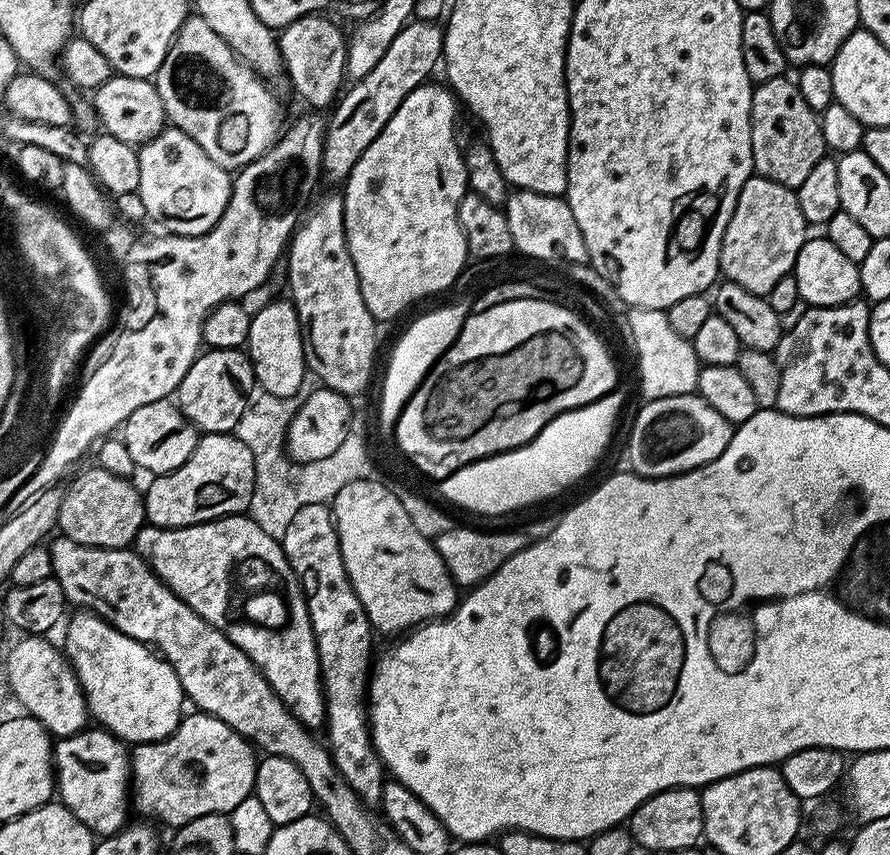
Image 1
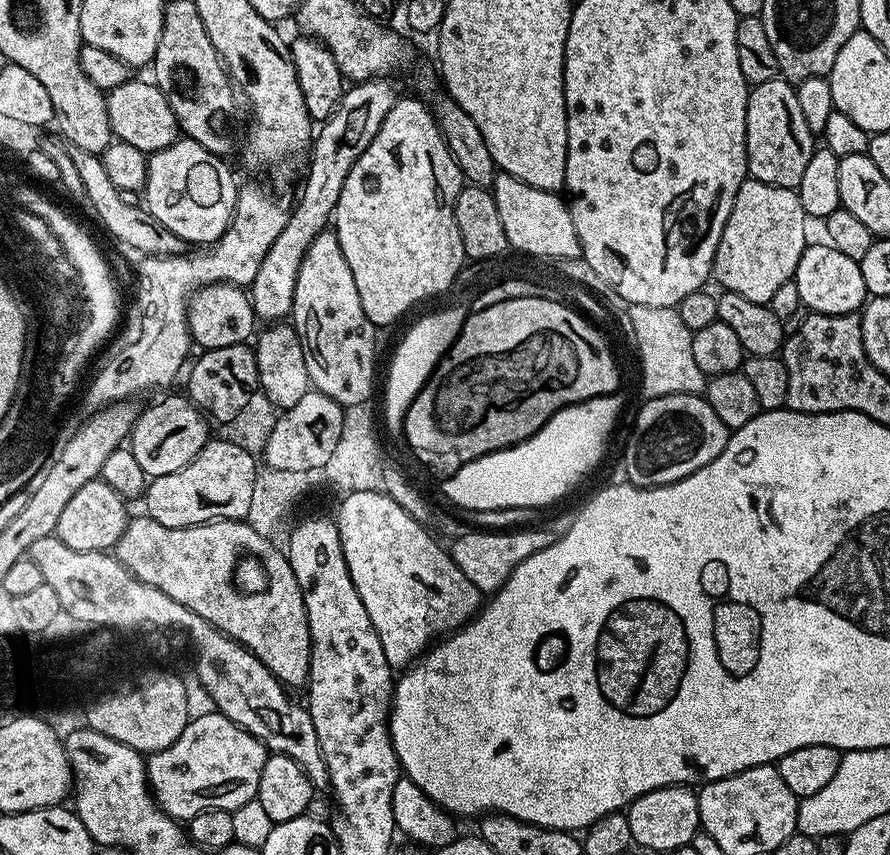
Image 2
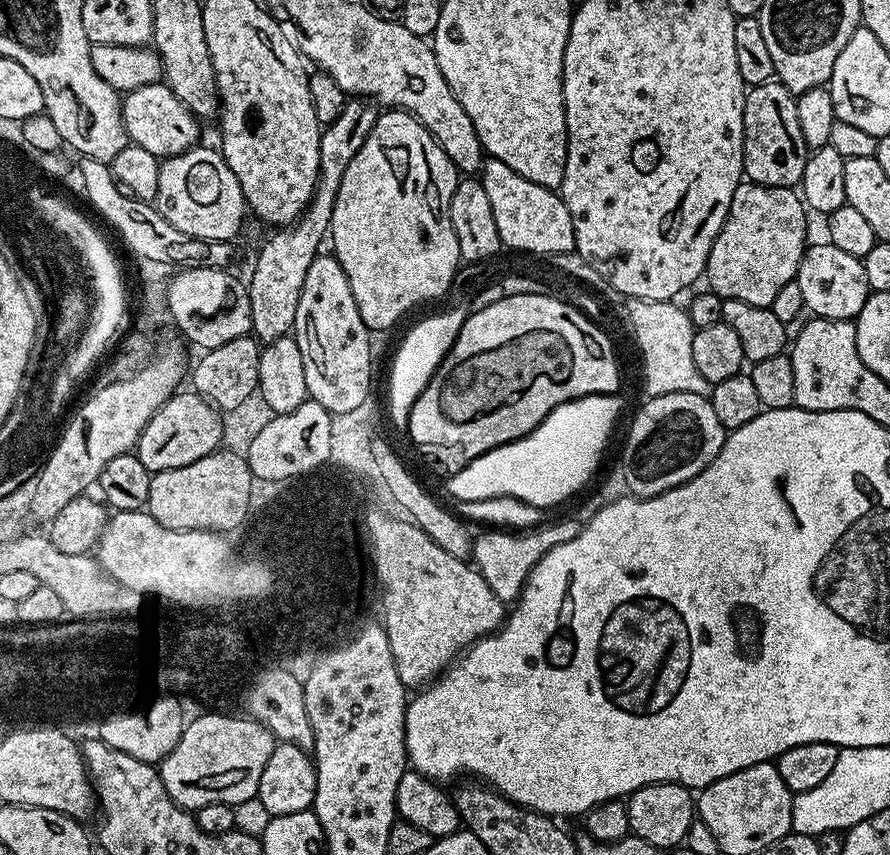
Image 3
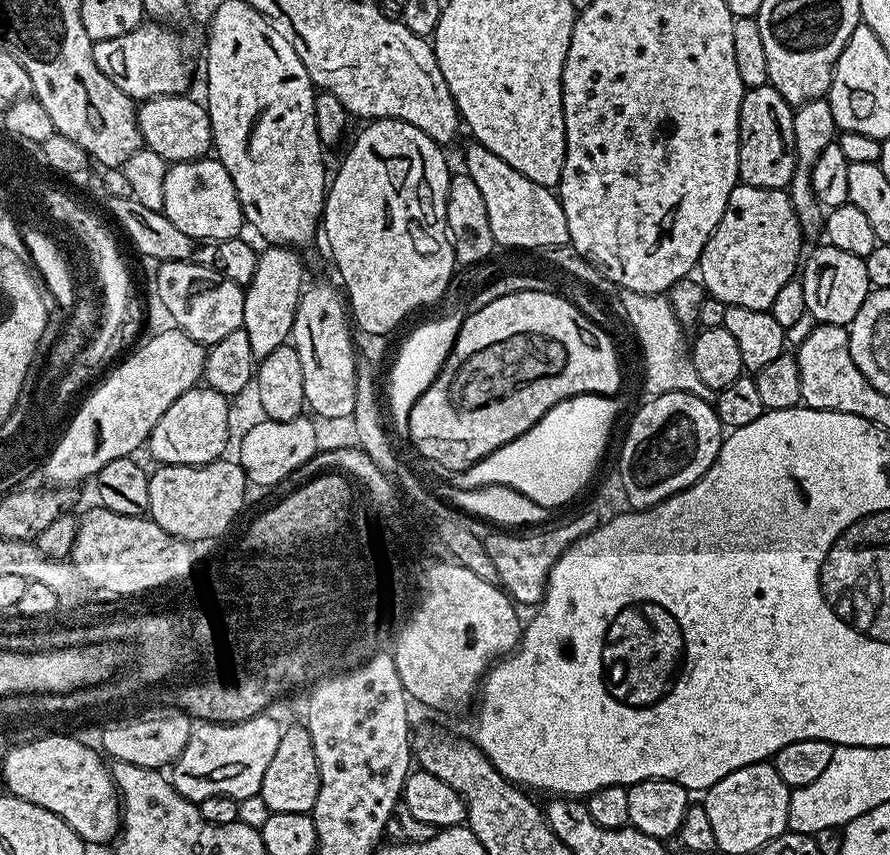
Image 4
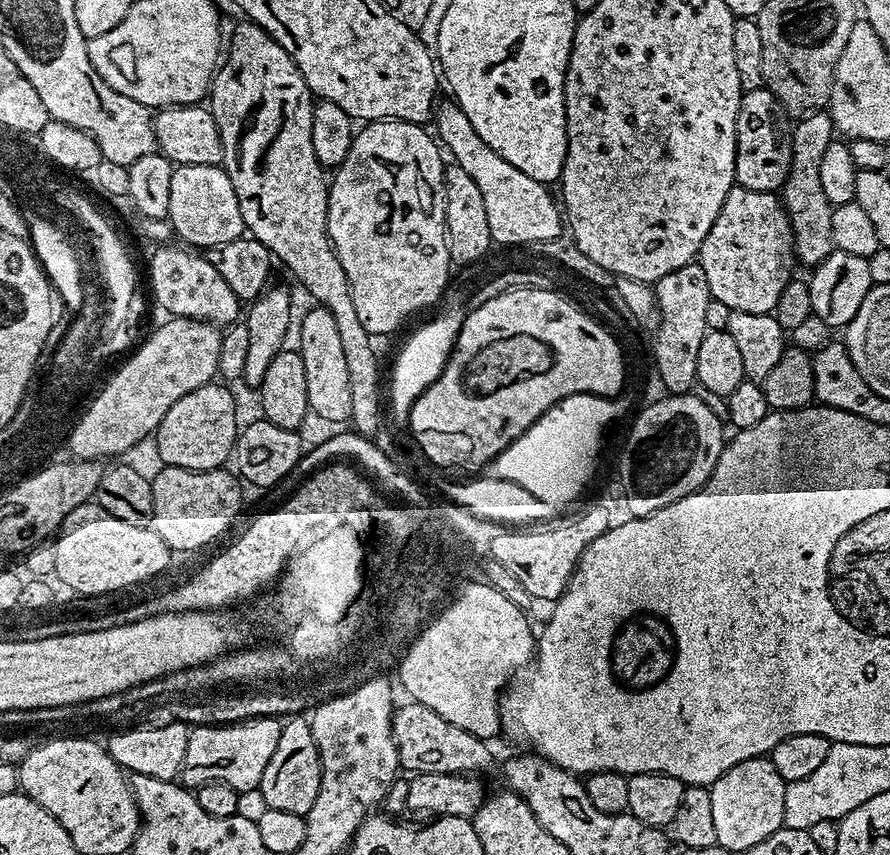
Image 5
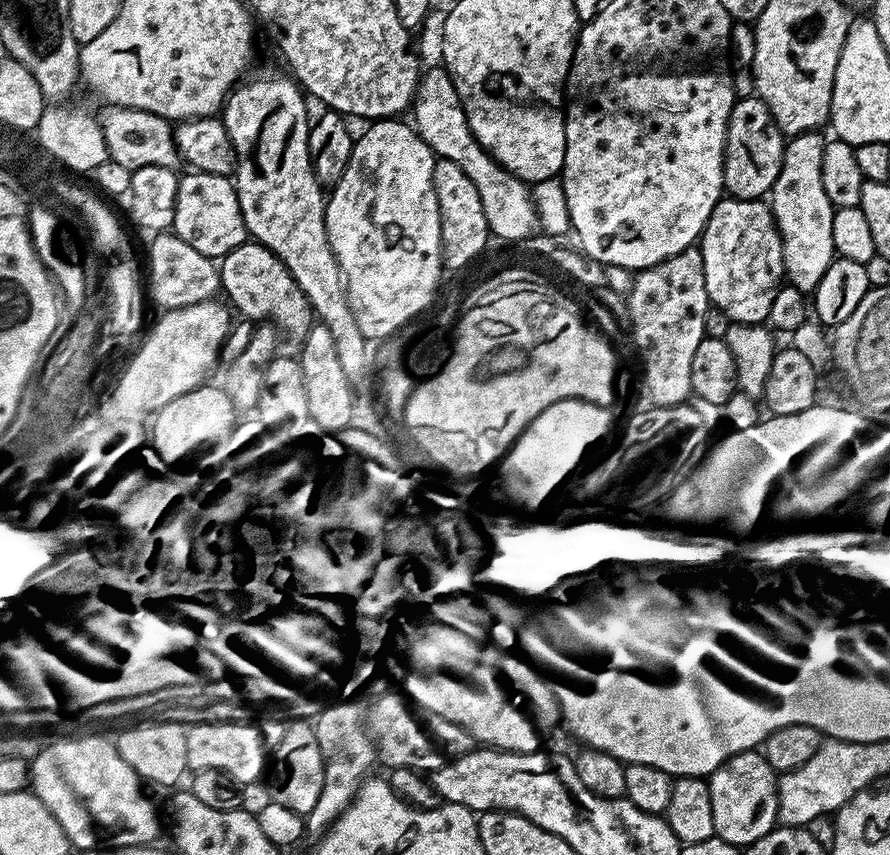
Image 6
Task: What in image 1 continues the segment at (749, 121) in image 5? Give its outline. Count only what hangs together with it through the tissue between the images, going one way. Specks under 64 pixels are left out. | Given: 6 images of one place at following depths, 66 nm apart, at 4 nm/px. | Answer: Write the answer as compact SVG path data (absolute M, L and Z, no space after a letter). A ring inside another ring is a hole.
M783 75L770 78L770 82L762 82L753 87L752 167L755 175L765 176L782 186L795 190L802 186L802 182L806 182L810 170L814 170L814 166L818 166L818 162L825 159L825 156L826 149L820 129L820 117L813 108L806 106L806 98L802 98L795 79Z

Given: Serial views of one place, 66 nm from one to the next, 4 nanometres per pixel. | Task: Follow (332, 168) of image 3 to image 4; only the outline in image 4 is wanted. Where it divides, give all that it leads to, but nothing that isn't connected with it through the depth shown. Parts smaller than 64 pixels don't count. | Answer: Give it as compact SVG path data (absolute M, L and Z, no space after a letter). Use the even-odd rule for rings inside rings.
M268 246L265 249L258 255L257 268L244 288L242 302L243 328L250 338L250 350L257 361L264 360L270 350L278 350L278 346L289 343L300 293L306 287L304 268L293 249L283 246Z

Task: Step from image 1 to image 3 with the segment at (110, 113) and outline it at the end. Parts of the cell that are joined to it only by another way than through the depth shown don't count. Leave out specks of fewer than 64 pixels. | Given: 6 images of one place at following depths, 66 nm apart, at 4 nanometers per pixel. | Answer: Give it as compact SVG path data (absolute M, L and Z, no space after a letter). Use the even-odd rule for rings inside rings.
M163 82L143 84L125 91L120 105L122 122L131 143L150 150L158 158L177 156L197 147L201 121Z

